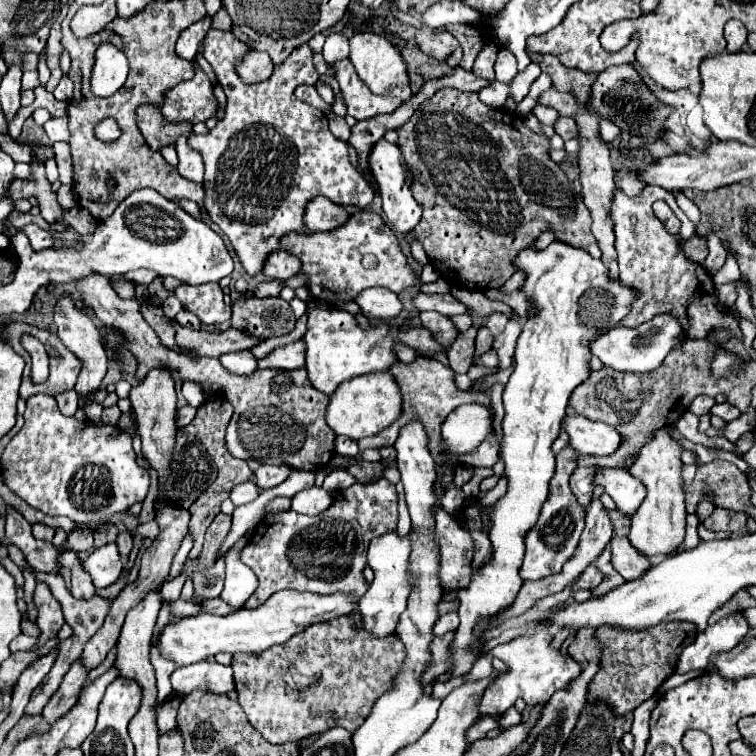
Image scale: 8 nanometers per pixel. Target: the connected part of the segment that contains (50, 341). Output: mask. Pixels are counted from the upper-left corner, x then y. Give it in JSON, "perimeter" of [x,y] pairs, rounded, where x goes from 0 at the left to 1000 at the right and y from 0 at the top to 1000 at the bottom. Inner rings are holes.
{"perimeter":[[[15,427],[12,433],[15,433],[12,451],[17,459],[28,459],[28,443],[41,443],[41,446],[52,448],[65,467],[62,507],[41,507],[38,501],[33,501],[33,507],[28,509],[28,525],[30,528],[38,528],[46,520],[75,522],[75,520],[97,515],[99,501],[102,501],[110,480],[81,454],[81,448],[73,440],[57,438],[57,435],[33,430],[33,427]]]}

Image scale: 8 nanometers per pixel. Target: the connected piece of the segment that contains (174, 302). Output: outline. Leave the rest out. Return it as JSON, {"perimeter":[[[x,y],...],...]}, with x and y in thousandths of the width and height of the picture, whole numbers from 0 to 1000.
{"perimeter":[[[224,390],[224,393],[216,398],[216,411],[218,411],[218,417],[224,417],[224,422],[229,422],[239,409],[242,409],[242,406],[239,406],[239,401],[237,401],[237,396],[234,396],[231,390]]]}

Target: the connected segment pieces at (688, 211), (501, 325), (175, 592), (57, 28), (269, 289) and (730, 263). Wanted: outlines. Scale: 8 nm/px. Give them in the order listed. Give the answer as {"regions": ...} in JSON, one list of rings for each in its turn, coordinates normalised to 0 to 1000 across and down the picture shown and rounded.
{"regions":[[[[894,251],[892,255],[893,263],[901,278],[911,287],[911,290],[922,300],[926,292],[926,279],[923,274],[910,263],[903,254]]],[[[649,414],[647,422],[644,422],[644,433],[649,435],[649,440],[657,446],[665,440],[668,435],[668,427],[671,427],[671,419],[665,414]]],[[[243,757],[239,759],[239,763],[233,763],[229,769],[221,769],[221,771],[216,774],[216,790],[231,795],[231,792],[239,787],[239,776],[242,776],[245,769],[247,769],[250,763],[251,759]]],[[[77,20],[70,30],[65,49],[62,53],[62,86],[67,95],[66,104],[60,112],[62,120],[70,120],[73,112],[78,110],[81,104],[81,89],[78,89],[78,78],[81,78],[81,30],[85,26],[87,20]]],[[[366,370],[348,373],[341,377],[336,390],[343,394],[365,393],[369,392],[372,382],[370,374]]],[[[964,335],[962,337],[962,348],[956,351],[956,356],[951,356],[946,364],[943,364],[943,374],[946,377],[956,377],[956,374],[972,374],[978,372],[978,353],[975,353],[975,345],[970,343],[970,337]]]]}

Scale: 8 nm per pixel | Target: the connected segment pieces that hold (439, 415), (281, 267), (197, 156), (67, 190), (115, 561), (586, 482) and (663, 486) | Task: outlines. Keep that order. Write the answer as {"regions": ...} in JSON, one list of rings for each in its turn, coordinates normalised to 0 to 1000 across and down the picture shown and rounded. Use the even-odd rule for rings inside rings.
{"regions":[[[[552,472],[544,483],[536,483],[530,478],[522,480],[522,485],[517,485],[517,496],[522,499],[530,520],[533,520],[533,549],[528,557],[522,557],[522,562],[512,565],[512,570],[504,570],[501,575],[496,578],[485,578],[485,581],[475,581],[475,604],[470,610],[478,607],[478,599],[483,594],[504,594],[504,591],[517,591],[525,578],[528,578],[528,570],[541,560],[541,557],[557,557],[560,565],[562,565],[562,573],[567,578],[567,599],[573,604],[575,612],[583,612],[583,602],[589,599],[589,591],[586,591],[586,581],[583,581],[583,562],[586,557],[591,554],[591,549],[612,536],[612,533],[634,533],[634,536],[642,536],[642,538],[649,538],[649,528],[647,528],[647,520],[644,517],[623,517],[618,522],[602,522],[604,520],[604,509],[602,509],[602,493],[581,480],[578,475],[560,475],[560,472]]],[[[364,332],[364,337],[353,340],[351,356],[348,361],[358,369],[369,369],[369,372],[380,372],[385,366],[390,366],[398,356],[398,345],[390,337],[382,337],[380,332]]],[[[250,176],[237,179],[231,187],[234,205],[237,205],[234,224],[237,224],[237,231],[242,231],[245,237],[266,242],[269,239],[269,210],[266,210],[266,202],[247,189],[247,184],[250,184]]],[[[81,245],[81,250],[75,253],[75,266],[83,276],[97,276],[99,269],[99,250],[94,245]]],[[[144,718],[139,724],[126,726],[112,742],[110,753],[120,761],[126,779],[139,779],[147,771],[152,771],[163,755],[160,737],[152,718]]],[[[763,618],[755,628],[755,647],[758,647],[758,655],[763,657],[766,668],[776,673],[776,668],[782,665],[782,657],[784,657],[784,631],[787,631],[790,620],[782,620],[782,618]]],[[[874,565],[866,578],[845,597],[843,610],[832,618],[835,628],[848,628],[851,639],[856,642],[856,660],[845,671],[845,676],[835,684],[835,721],[853,737],[869,734],[890,734],[906,713],[906,652],[903,652],[903,634],[901,634],[901,589],[893,586],[882,575],[882,565]]]]}

